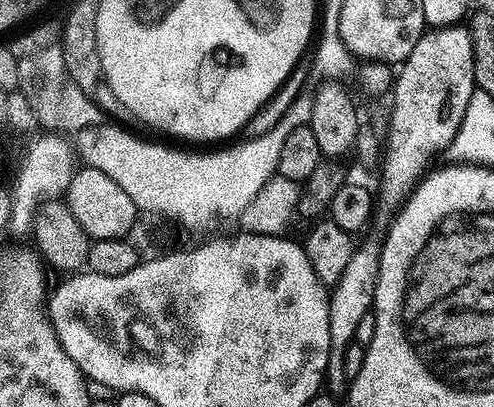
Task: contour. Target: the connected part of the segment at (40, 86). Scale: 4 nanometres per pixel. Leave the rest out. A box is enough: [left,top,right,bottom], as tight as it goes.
[18,45,103,134]

